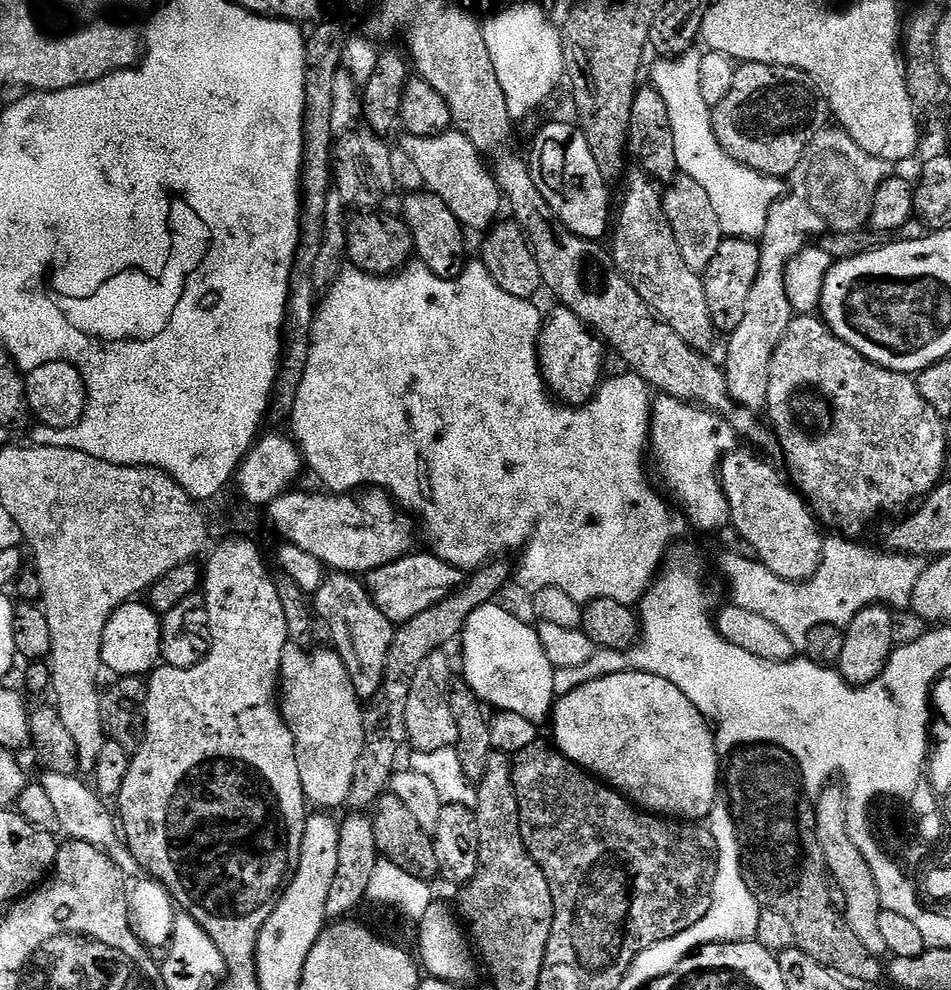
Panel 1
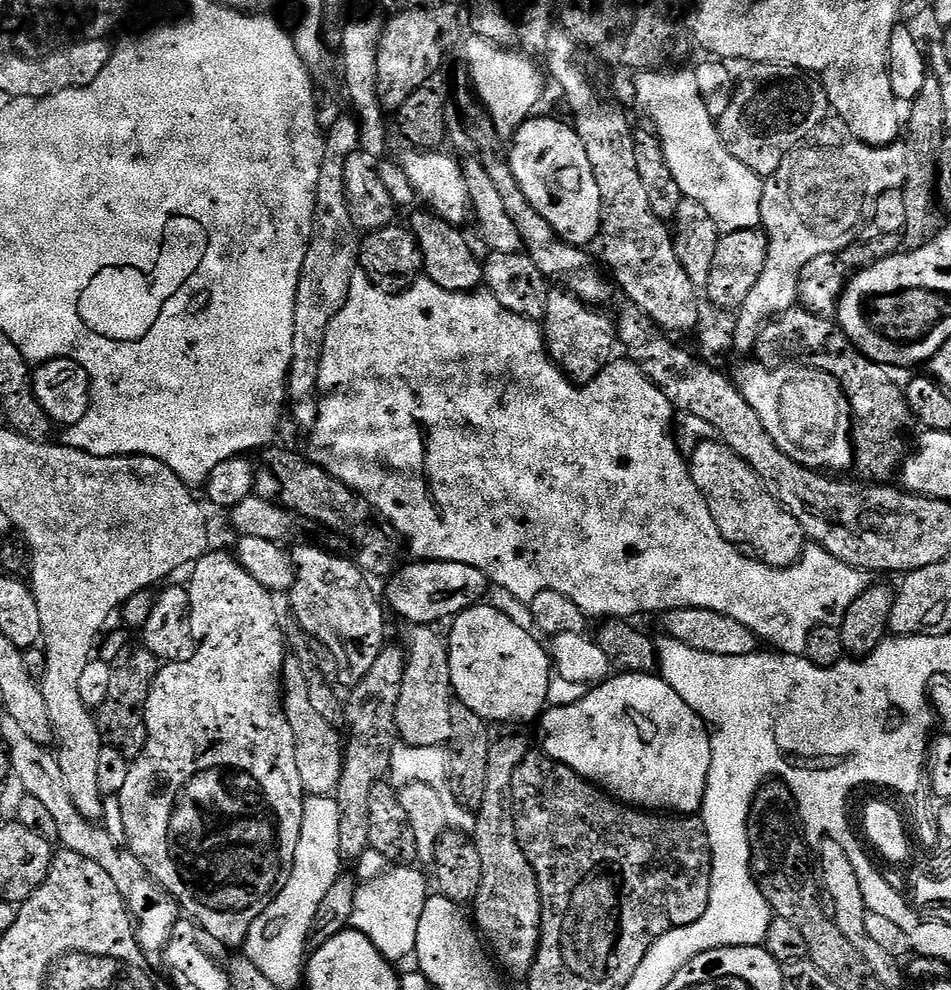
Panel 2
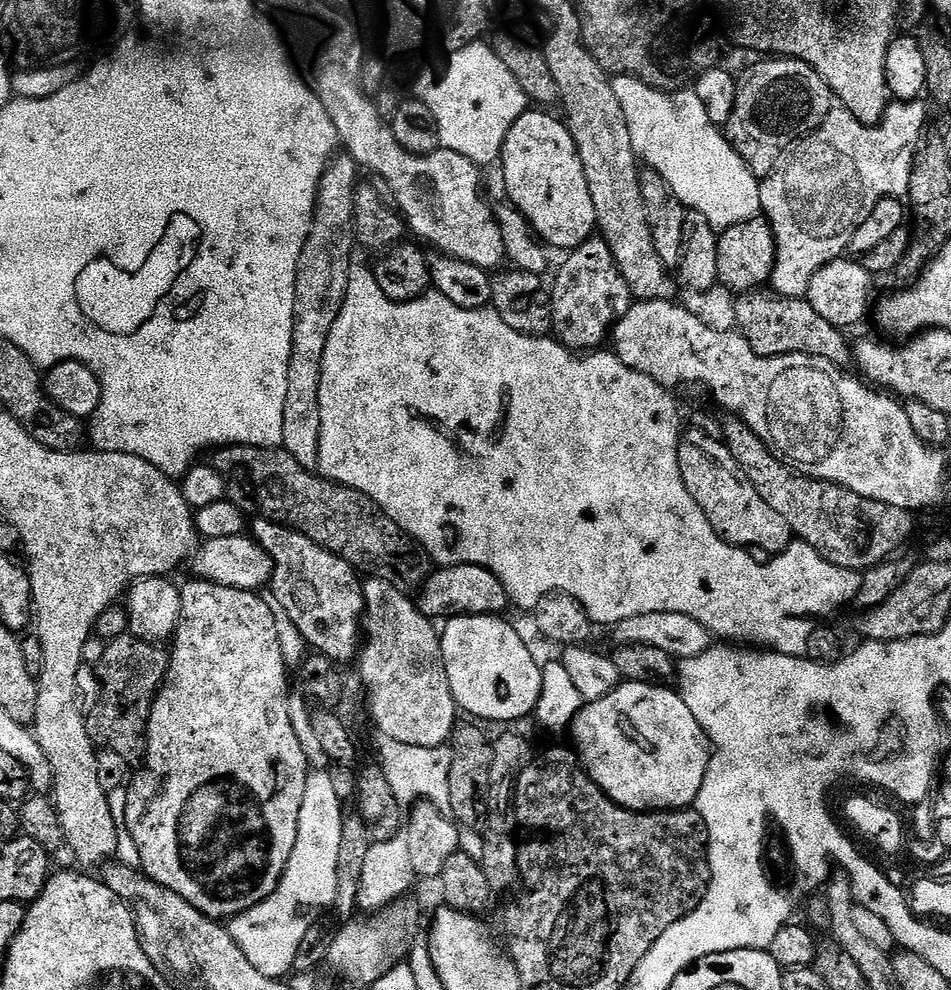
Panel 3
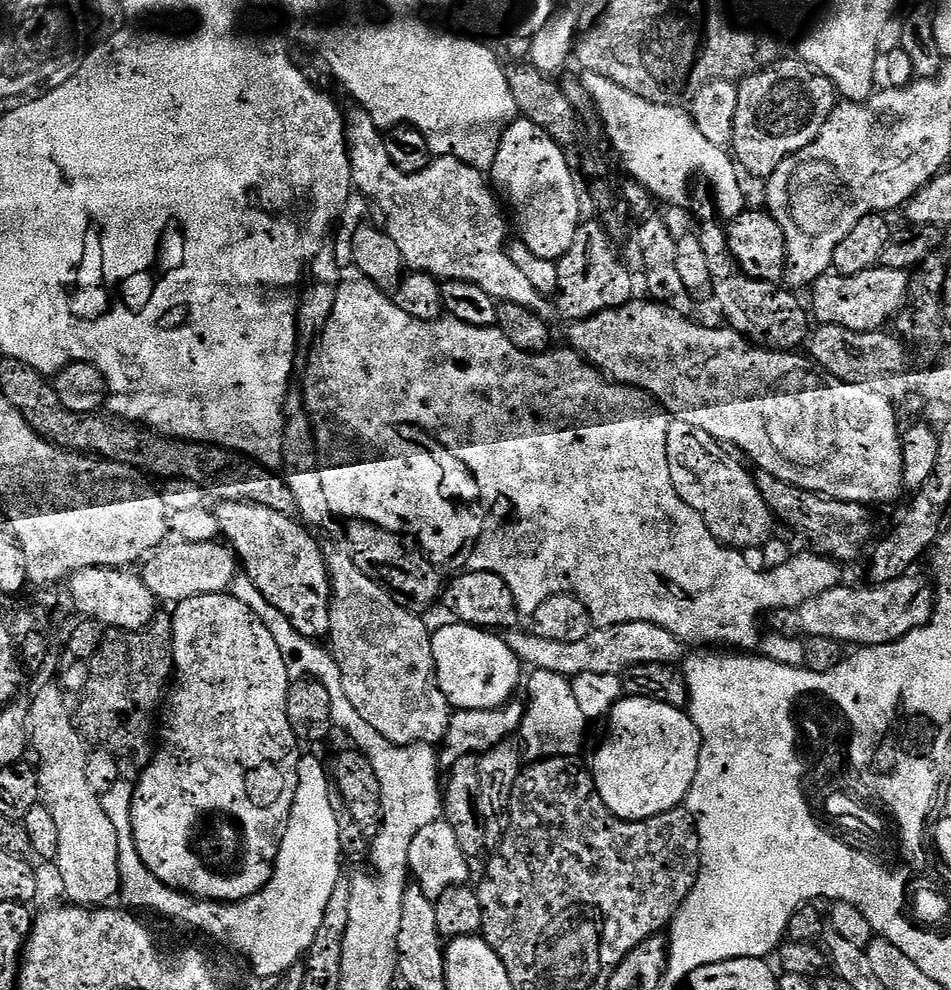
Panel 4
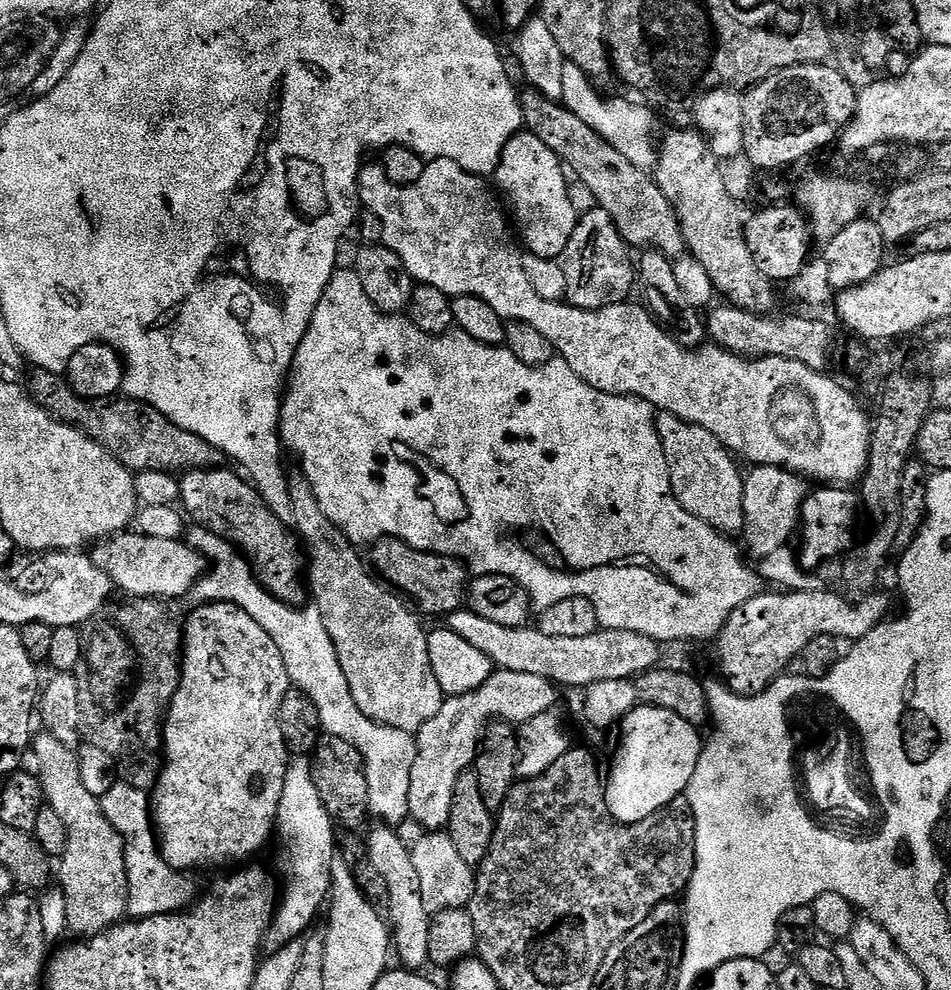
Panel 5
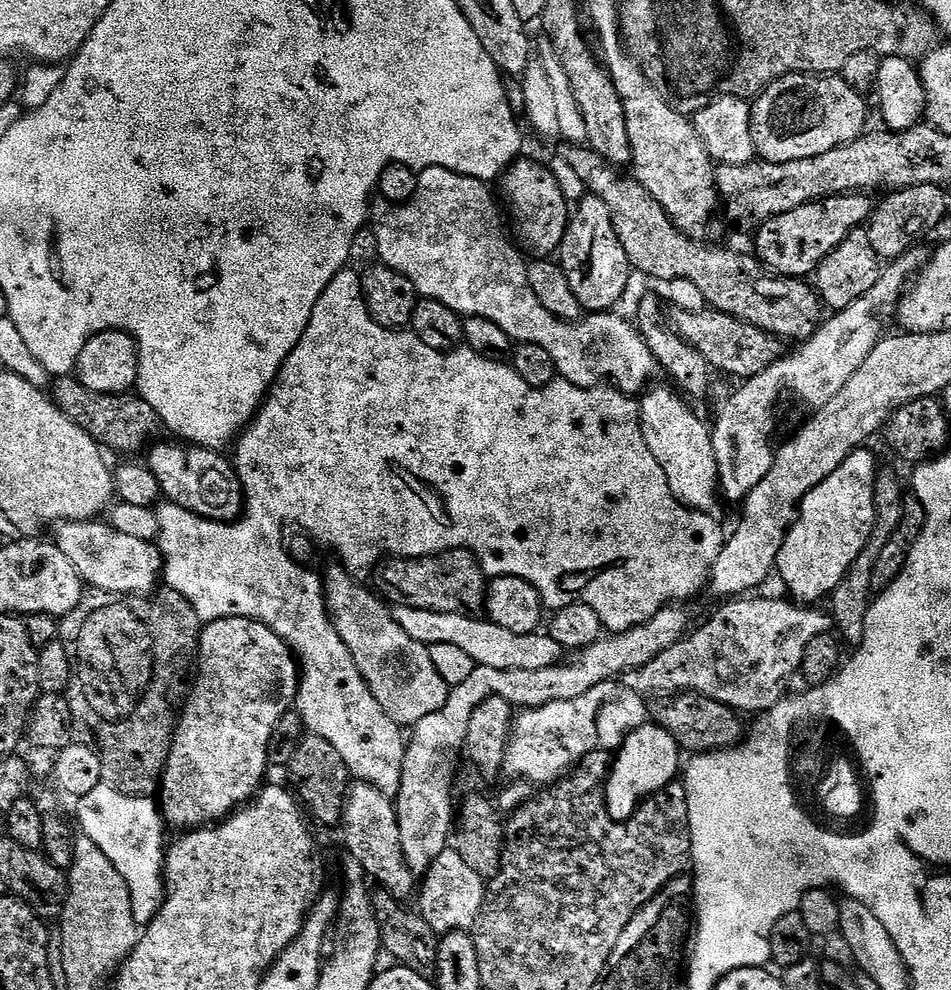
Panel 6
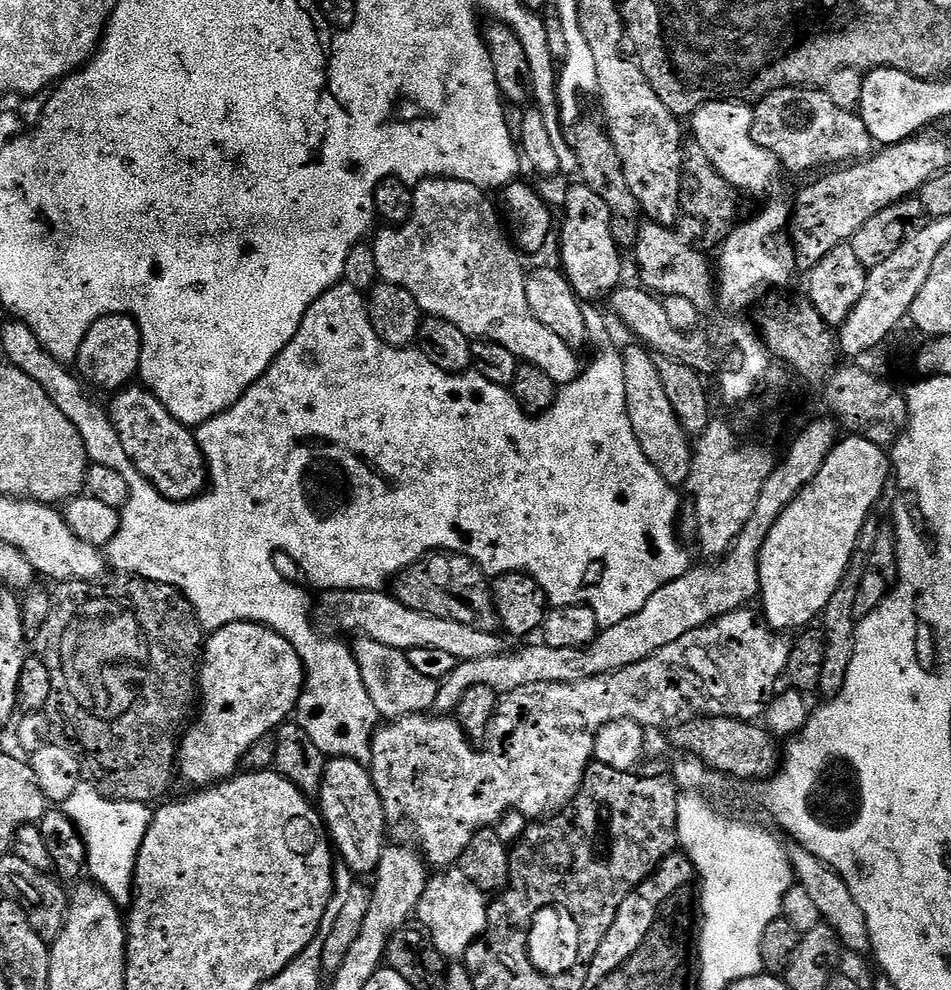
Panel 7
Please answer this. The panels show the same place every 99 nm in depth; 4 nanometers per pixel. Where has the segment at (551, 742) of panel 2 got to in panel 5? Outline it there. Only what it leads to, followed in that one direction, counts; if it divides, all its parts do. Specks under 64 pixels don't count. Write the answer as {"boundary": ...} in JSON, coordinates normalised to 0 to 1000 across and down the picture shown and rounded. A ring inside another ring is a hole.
{"boundary":[[[671,713],[665,718],[661,723],[657,723],[654,728],[654,736],[656,740],[652,743],[652,757],[648,760],[648,765],[644,768],[644,781],[637,784],[637,803],[635,804],[636,814],[640,822],[652,832],[670,832],[675,830],[676,827],[683,826],[692,819],[696,819],[697,816],[703,812],[709,811],[711,808],[716,807],[722,801],[723,791],[726,786],[730,786],[730,778],[734,774],[734,766],[736,765],[736,758],[738,755],[738,743],[734,740],[733,732],[721,729],[721,725],[713,725],[713,721],[709,721],[705,717],[696,717],[695,715],[682,715],[680,713]]]}

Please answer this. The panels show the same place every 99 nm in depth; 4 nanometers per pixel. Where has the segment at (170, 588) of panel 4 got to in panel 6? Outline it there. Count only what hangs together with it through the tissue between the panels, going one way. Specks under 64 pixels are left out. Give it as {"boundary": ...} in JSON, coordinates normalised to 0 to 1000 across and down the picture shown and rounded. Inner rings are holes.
{"boundary":[[[96,525],[60,528],[57,548],[74,566],[89,591],[97,593],[98,590],[109,598],[126,598],[122,600],[159,599],[170,582],[170,566],[161,551],[155,545],[137,543],[137,539],[128,539],[113,528],[105,528]]]}

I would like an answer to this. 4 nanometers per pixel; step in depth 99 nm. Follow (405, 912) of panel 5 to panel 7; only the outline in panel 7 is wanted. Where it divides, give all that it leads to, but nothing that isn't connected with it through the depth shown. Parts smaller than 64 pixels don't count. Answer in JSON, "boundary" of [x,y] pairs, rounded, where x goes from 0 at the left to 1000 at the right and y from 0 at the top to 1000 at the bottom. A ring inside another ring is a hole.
{"boundary":[[[363,764],[346,767],[341,773],[334,816],[356,868],[368,875],[379,873],[380,879],[387,883],[394,882],[406,856],[404,839],[408,840],[410,835],[390,779],[377,768]]]}

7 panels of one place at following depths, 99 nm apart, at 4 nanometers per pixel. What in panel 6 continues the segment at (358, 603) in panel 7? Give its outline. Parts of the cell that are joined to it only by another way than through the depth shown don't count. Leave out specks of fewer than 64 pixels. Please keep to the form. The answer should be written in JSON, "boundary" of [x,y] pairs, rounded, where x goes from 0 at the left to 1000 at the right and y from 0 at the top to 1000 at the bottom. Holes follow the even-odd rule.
{"boundary":[[[416,614],[414,621],[419,632],[423,632],[423,636],[427,636],[427,640],[435,644],[435,648],[451,653],[482,653],[482,657],[494,661],[494,665],[503,673],[519,673],[519,677],[574,677],[574,673],[583,673],[591,667],[589,652],[576,640],[539,640],[537,636],[532,636],[532,632],[524,632],[512,624],[486,620],[456,620],[452,616]]]}

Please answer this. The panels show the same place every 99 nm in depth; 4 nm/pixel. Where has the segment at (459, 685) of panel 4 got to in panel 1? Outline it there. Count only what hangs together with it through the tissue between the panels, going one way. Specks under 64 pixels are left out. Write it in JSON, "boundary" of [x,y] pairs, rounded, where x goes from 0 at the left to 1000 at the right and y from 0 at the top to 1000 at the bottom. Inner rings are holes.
{"boundary":[[[518,608],[498,616],[490,628],[486,639],[488,646],[488,690],[498,697],[498,701],[505,706],[506,711],[517,717],[527,719],[536,718],[538,721],[547,721],[557,730],[568,733],[575,728],[583,718],[583,712],[587,706],[583,697],[583,681],[585,676],[580,674],[578,665],[574,665],[574,657],[568,647],[567,637],[558,634],[551,626],[546,626],[538,618],[533,618],[526,608]]]}

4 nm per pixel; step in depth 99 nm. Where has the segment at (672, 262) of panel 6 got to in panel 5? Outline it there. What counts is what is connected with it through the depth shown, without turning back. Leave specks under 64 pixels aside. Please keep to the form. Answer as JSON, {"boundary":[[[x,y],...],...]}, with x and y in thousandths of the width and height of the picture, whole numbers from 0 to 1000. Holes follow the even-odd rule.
{"boundary":[[[558,91],[548,92],[546,99],[550,128],[574,143],[594,171],[618,189],[619,196],[627,201],[624,203],[641,216],[661,252],[694,255],[703,261],[720,258],[719,237],[709,208],[705,208],[700,196],[696,196],[689,181],[678,171],[667,168],[667,164],[650,156],[640,141],[635,141],[624,129],[616,127],[616,123],[592,104]]]}

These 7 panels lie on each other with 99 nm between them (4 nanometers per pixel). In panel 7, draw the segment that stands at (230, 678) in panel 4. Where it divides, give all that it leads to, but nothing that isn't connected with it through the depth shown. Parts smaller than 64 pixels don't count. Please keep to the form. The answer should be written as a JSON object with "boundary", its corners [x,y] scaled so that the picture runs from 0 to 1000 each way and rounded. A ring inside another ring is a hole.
{"boundary":[[[239,630],[229,635],[228,638],[222,639],[218,643],[215,657],[212,660],[212,670],[208,676],[208,699],[212,706],[208,711],[208,719],[210,715],[210,724],[206,728],[201,728],[200,734],[192,740],[191,746],[187,753],[187,784],[193,787],[196,791],[203,792],[203,797],[220,795],[232,788],[243,788],[245,784],[253,779],[254,773],[258,771],[261,760],[273,746],[280,742],[289,740],[294,732],[300,730],[310,720],[311,711],[315,707],[315,701],[320,693],[320,685],[322,676],[320,668],[315,662],[309,657],[309,653],[297,640],[289,638],[287,634],[282,634],[279,630]]]}

